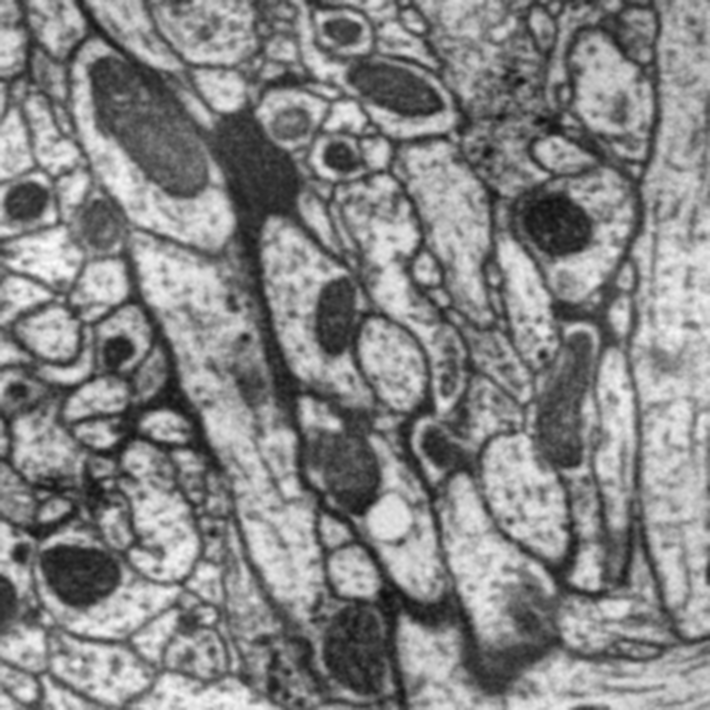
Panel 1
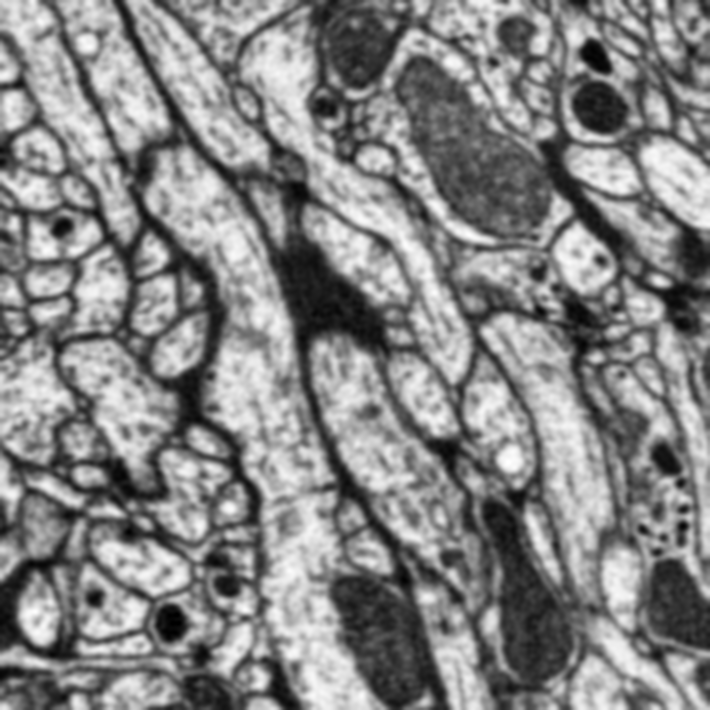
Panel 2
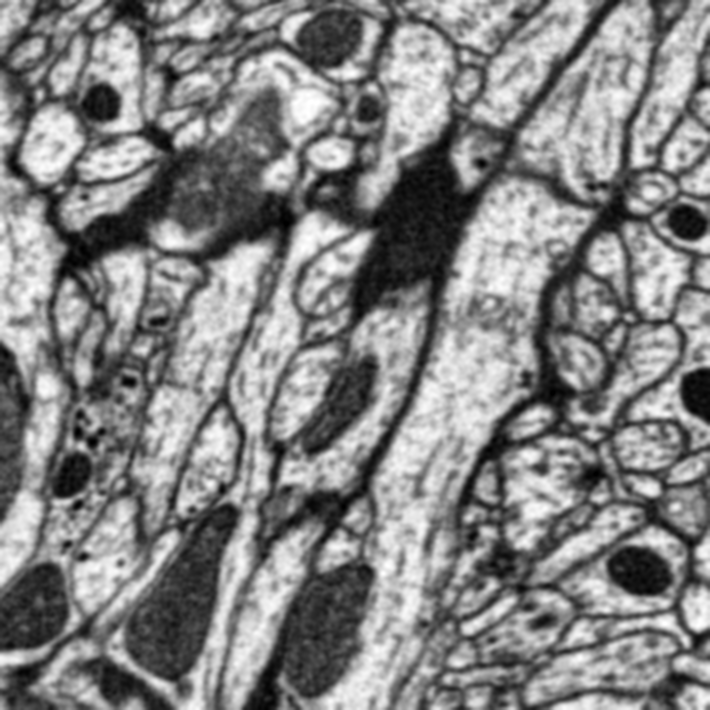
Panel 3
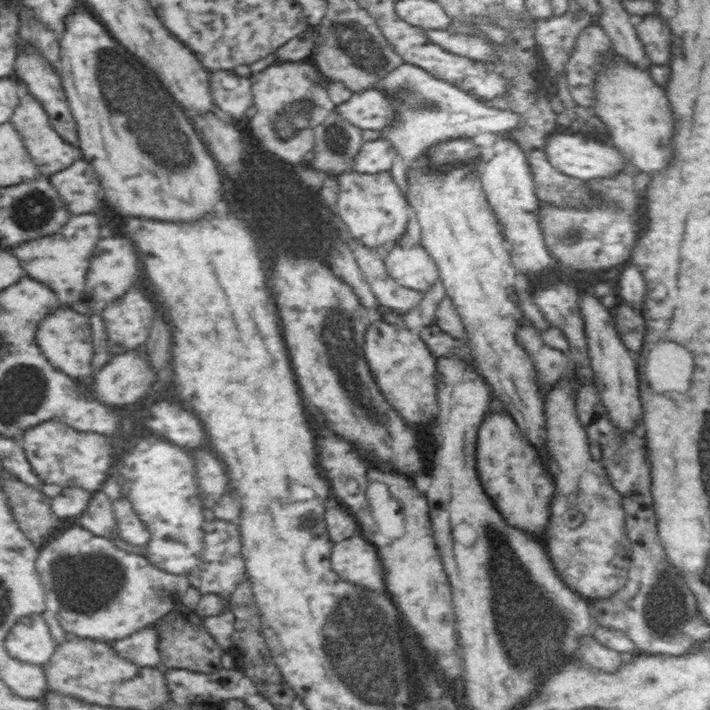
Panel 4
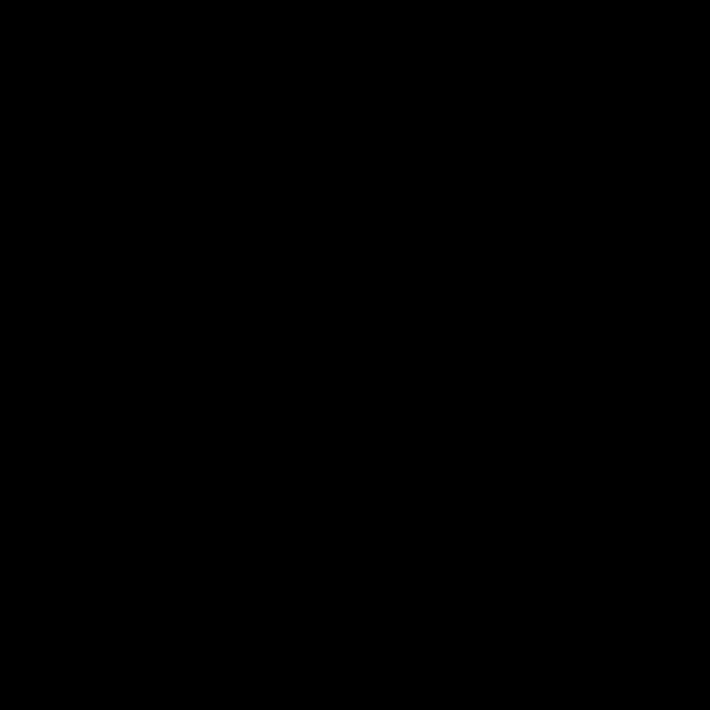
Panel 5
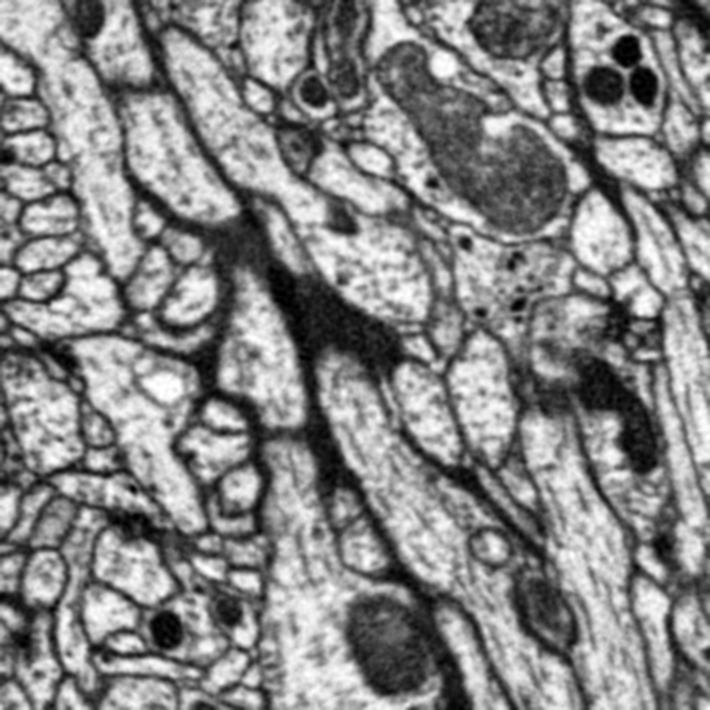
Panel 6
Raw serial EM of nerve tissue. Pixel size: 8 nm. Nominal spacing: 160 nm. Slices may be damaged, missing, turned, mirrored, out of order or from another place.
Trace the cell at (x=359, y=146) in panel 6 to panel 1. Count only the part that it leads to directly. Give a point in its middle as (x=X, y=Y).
(x=377, y=153)

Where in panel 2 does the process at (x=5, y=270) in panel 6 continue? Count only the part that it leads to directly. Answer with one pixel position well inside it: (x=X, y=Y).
(x=4, y=287)

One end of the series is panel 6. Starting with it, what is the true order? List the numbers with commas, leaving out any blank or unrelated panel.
6, 2, 3, 4, 1

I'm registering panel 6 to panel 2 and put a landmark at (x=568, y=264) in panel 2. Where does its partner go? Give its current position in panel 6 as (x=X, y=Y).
(x=590, y=267)

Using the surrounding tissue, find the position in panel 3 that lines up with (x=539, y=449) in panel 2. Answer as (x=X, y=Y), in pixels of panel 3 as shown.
(x=182, y=466)

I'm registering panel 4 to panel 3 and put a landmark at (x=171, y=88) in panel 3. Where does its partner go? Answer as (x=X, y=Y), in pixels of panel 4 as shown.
(x=533, y=90)

